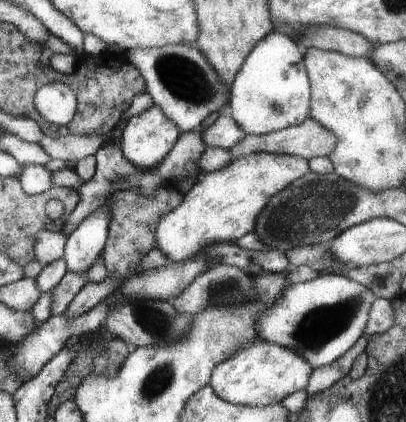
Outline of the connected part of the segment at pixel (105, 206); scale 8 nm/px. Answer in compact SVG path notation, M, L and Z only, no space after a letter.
M116 193L106 194L98 207L67 236L63 259L70 272L87 271L105 249L113 211L111 197L114 195Z

